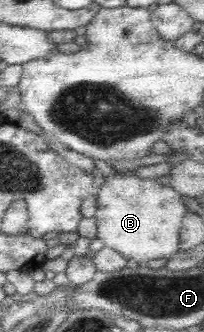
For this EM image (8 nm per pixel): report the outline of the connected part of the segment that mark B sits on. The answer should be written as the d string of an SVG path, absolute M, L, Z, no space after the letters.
M126 172L106 178L106 185L96 192L97 237L104 247L118 252L127 261L146 264L150 260L167 260L181 250L181 222L187 208L181 194L169 185L161 186L157 180L142 180Z

